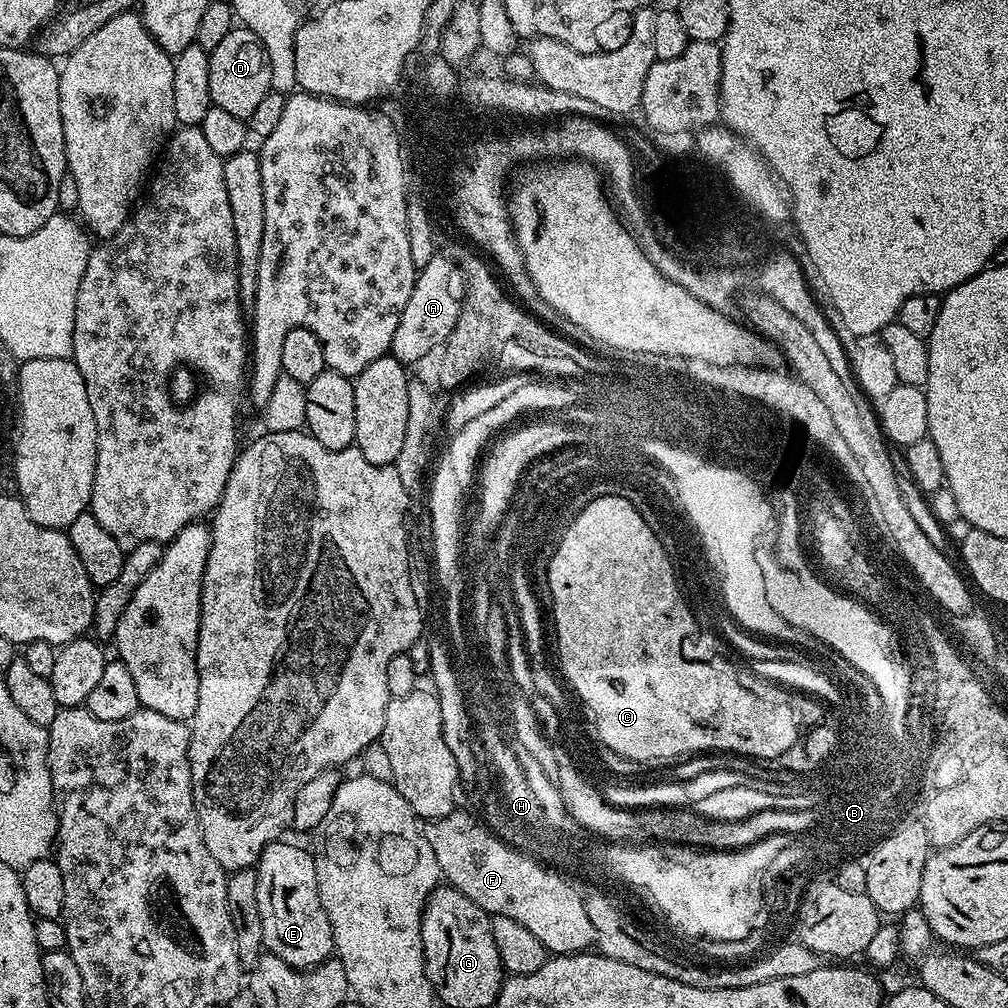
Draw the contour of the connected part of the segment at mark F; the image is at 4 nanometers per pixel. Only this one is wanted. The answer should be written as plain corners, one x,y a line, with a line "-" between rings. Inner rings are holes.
453,810
450,814
433,820
426,828
428,841
434,850
434,858
438,858
441,877
451,887
466,894
466,898
470,898
470,902
477,904
489,916
505,916
514,918
514,922
522,922
522,926
526,926
526,930
530,930
530,934
534,934
534,938
538,938
538,942
542,942
542,946
548,949
549,953
575,954
585,951
585,897
580,892
580,896
576,893
577,885
572,882
567,884
563,880
565,877
559,871
547,872
544,869
547,867
543,863
536,860
529,863
528,860
520,859
520,852
510,845
504,844
503,841
496,844
496,841
490,840
484,832
481,832
484,824
476,816
474,818
470,813
460,811

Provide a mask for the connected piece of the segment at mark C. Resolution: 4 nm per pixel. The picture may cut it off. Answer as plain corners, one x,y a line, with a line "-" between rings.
605,494
588,501
573,520
568,523
560,544
553,550
546,567
548,574
548,592
552,595
552,620
556,623
556,644
560,647
560,668
568,679
567,687
579,698
588,700
590,715
597,728
597,738
603,747
608,748
621,758
635,760
668,760
687,757
689,754
702,752
738,752
751,756
761,762
769,762
775,756
784,756
794,738
794,724
780,710
762,706
750,695
743,693
727,674
707,672
695,665
694,662
682,662
678,655
678,641
686,635
687,611
689,601
682,595
678,587
678,576
672,570
672,564
667,558
667,552
654,534
654,530
643,520
642,514
631,505
622,494

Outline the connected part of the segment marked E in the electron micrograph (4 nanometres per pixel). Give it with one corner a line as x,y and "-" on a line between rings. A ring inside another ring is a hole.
281,838
268,844
256,861
258,918
262,922
264,947
291,968
315,968
333,955
332,927
318,890
316,858
311,851
287,844

